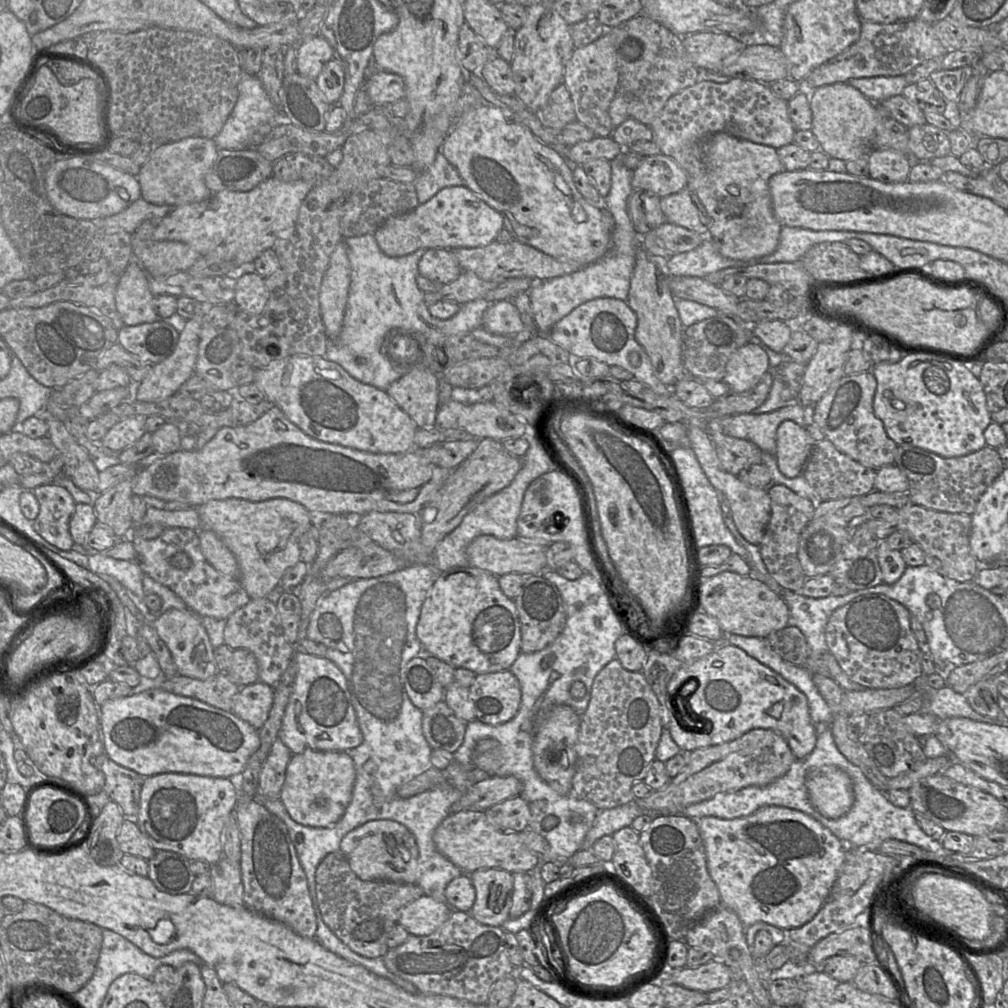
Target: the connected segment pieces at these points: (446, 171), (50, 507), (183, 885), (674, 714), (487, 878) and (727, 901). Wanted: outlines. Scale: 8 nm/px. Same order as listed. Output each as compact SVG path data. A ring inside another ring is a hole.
M441 151L426 170L418 173L413 183L419 204L426 203L445 187L465 185L457 169L449 163Z
M54 483L39 486L32 492L39 503L39 514L33 521L34 530L60 550L71 550L74 541L69 532L69 521L76 504L71 494Z
M159 850L148 860L147 877L155 887L171 895L186 894L196 875L191 870L191 861L172 851Z
M733 645L712 653L679 669L667 685L670 701L668 730L682 752L692 752L731 742L753 729L768 729L780 734L797 760L805 759L814 750L818 733L811 720L805 694L781 675ZM685 691L685 706L676 706L675 699ZM774 704L783 705L779 718L769 714Z
M481 868L469 875L476 892L470 914L481 924L502 926L512 905L512 873L500 868Z
M765 806L746 817L721 819L708 816L697 819L696 821L706 852L707 869L718 888L721 904L737 914L745 929L756 922L766 922L785 931L789 931L809 922L817 914L829 896L830 890L846 859L845 843L820 822L804 812L795 809L780 806Z

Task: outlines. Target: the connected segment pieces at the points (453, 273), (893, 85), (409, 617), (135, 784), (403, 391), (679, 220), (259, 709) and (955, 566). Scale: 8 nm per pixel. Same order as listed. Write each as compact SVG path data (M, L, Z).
M426 249L418 263L419 275L442 285L456 280L462 271L454 252L450 249Z
M904 75L858 78L847 83L873 103L881 103L890 97L901 95L908 84Z
M431 564L406 566L395 572L366 579L354 579L339 589L329 591L316 604L311 614L307 628L307 637L325 645L325 657L335 663L342 671L348 686L358 726L363 735L362 743L345 751L355 764L356 778L352 790L351 800L340 818L331 827L315 828L295 822L288 814L280 799L271 799L256 793L253 799L262 804L269 812L280 818L286 825L290 838L295 847L296 855L307 877L308 891L316 916L317 930L315 939L328 951L337 956L358 964L370 972L388 979L408 993L419 993L410 982L391 973L384 965L382 958L365 958L354 953L346 946L323 922L316 898L316 869L321 860L329 853L339 851L343 837L350 831L372 820L393 820L404 825L414 836L418 847L418 865L416 884L422 889L425 896L447 903L445 888L454 878L463 874L463 871L444 857L436 849L433 842L433 833L436 827L450 814L450 807L463 793L451 785L438 785L420 794L401 798L397 789L431 767L431 751L422 732L422 711L415 707L408 698L404 687L404 669L414 657L423 653L421 642L416 636L416 626L419 620L421 607L440 571Z
M105 753L93 758L92 764L105 775L103 791L119 805L126 818L135 818L139 811L141 789L146 777L115 763Z
M413 368L386 389L390 398L418 428L435 427L439 409L438 375L428 368Z
M686 187L677 193L662 197L660 204L668 222L701 236L708 236L710 217L692 189Z
M257 681L240 688L234 697L232 712L256 730L259 730L269 716L273 698L273 688Z
M913 503L897 509L892 520L869 518L866 520L875 539L886 540L894 532L905 532L925 553L925 564L942 576L958 582L972 581L980 569L970 549L972 516L966 513L937 511Z

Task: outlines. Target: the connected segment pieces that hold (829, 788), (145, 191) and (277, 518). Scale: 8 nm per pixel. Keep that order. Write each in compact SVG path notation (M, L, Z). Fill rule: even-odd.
M836 766L812 769L806 778L806 788L814 808L826 818L840 818L853 806L852 780Z
M188 137L155 146L137 176L141 197L151 204L173 208L206 200L212 192L205 184L205 176L212 168L217 153L215 141L203 137Z
M228 498L193 508L198 510L201 529L213 531L236 557L238 580L250 599L272 598L272 591L279 586L285 571L301 560L299 538L313 528L309 511L286 498L261 502Z

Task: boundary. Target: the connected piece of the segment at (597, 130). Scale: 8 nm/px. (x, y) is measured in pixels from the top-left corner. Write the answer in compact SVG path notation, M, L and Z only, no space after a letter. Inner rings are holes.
M608 30L596 41L574 49L564 69L563 83L571 95L576 121L593 131L596 137L612 136L615 128L609 116L609 106L619 89L619 70Z

